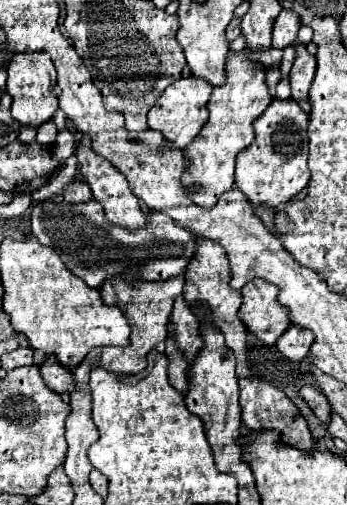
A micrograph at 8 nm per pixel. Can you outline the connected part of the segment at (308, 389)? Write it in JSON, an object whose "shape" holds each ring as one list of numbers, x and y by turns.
{"shape":[[303,385,303,387,299,389,299,395,309,403,309,407,311,407,313,413,319,417,319,421,323,421,323,423,329,421,329,417,331,417,331,405,329,405,327,397,325,397,321,391,317,391,317,389,311,387,311,385]]}

